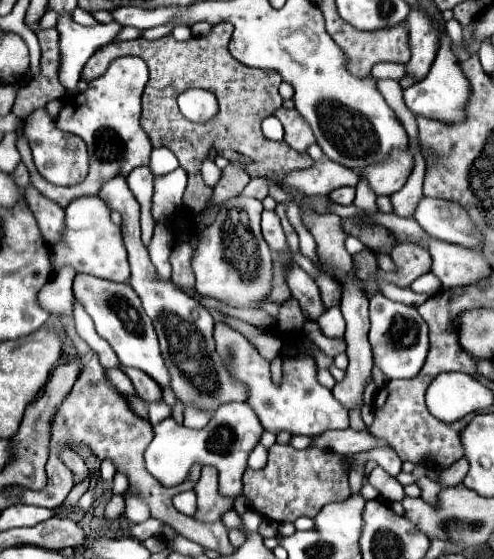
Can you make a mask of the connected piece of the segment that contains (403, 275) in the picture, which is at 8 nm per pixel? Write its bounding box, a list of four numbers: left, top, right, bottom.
[375,246,431,288]

